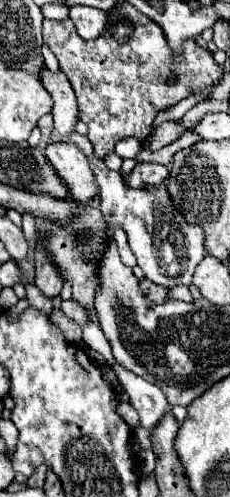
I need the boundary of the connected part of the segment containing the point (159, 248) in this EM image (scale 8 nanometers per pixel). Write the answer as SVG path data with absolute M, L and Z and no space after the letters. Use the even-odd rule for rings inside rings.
M73 131L71 143L81 147L81 151L87 155L101 191L101 211L105 215L105 221L111 227L121 225L127 231L129 245L145 277L167 289L173 289L175 285L189 287L195 267L205 257L205 245L203 245L205 235L201 227L189 225L183 217L179 217L169 199L167 185L159 187L149 185L147 189L127 189L120 180L120 172L110 170L103 161L93 157L93 147L87 135L79 135L77 131Z

